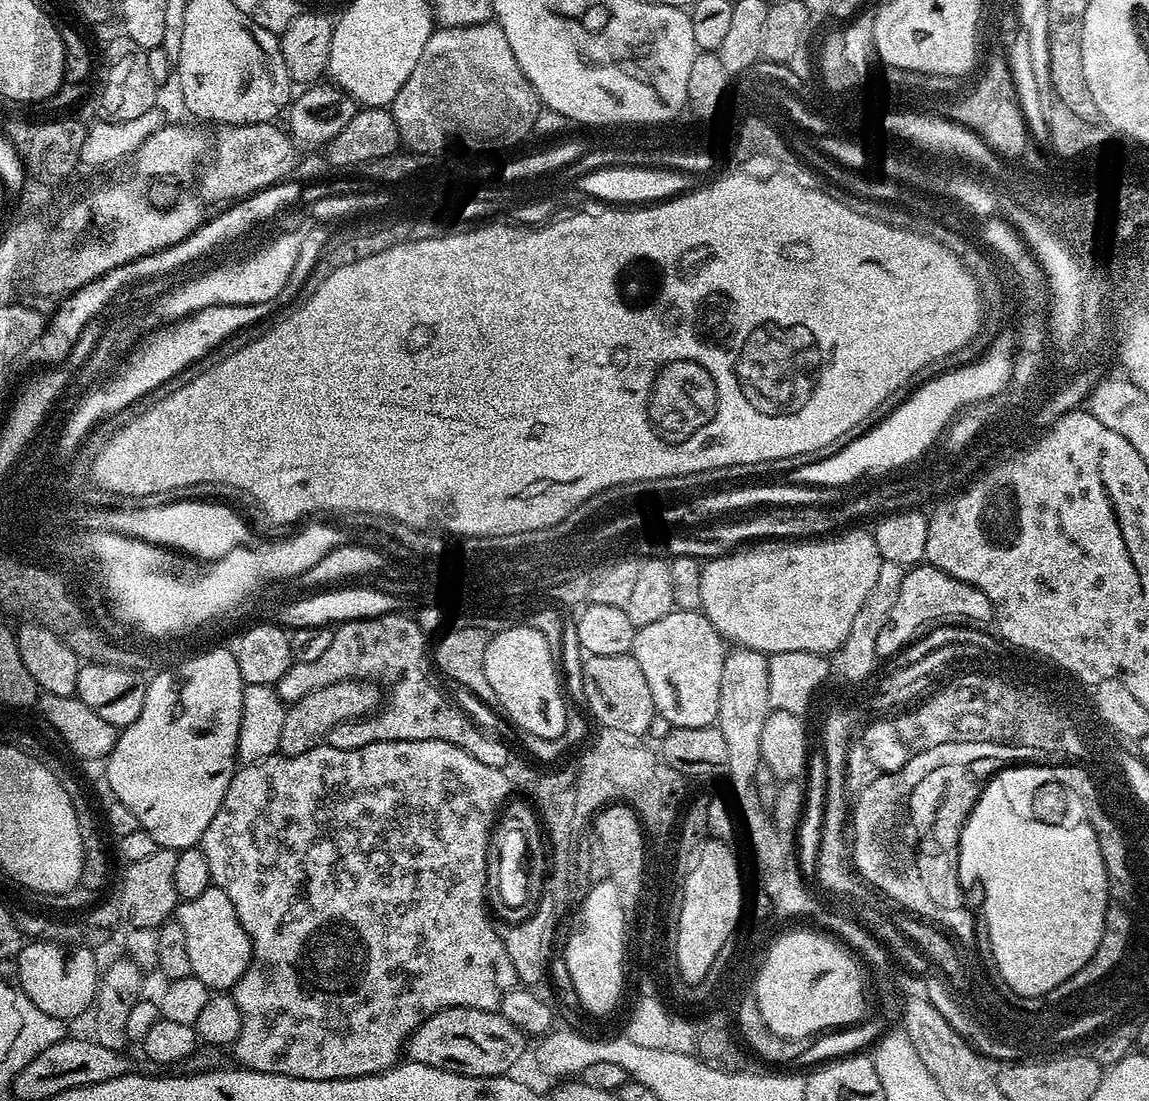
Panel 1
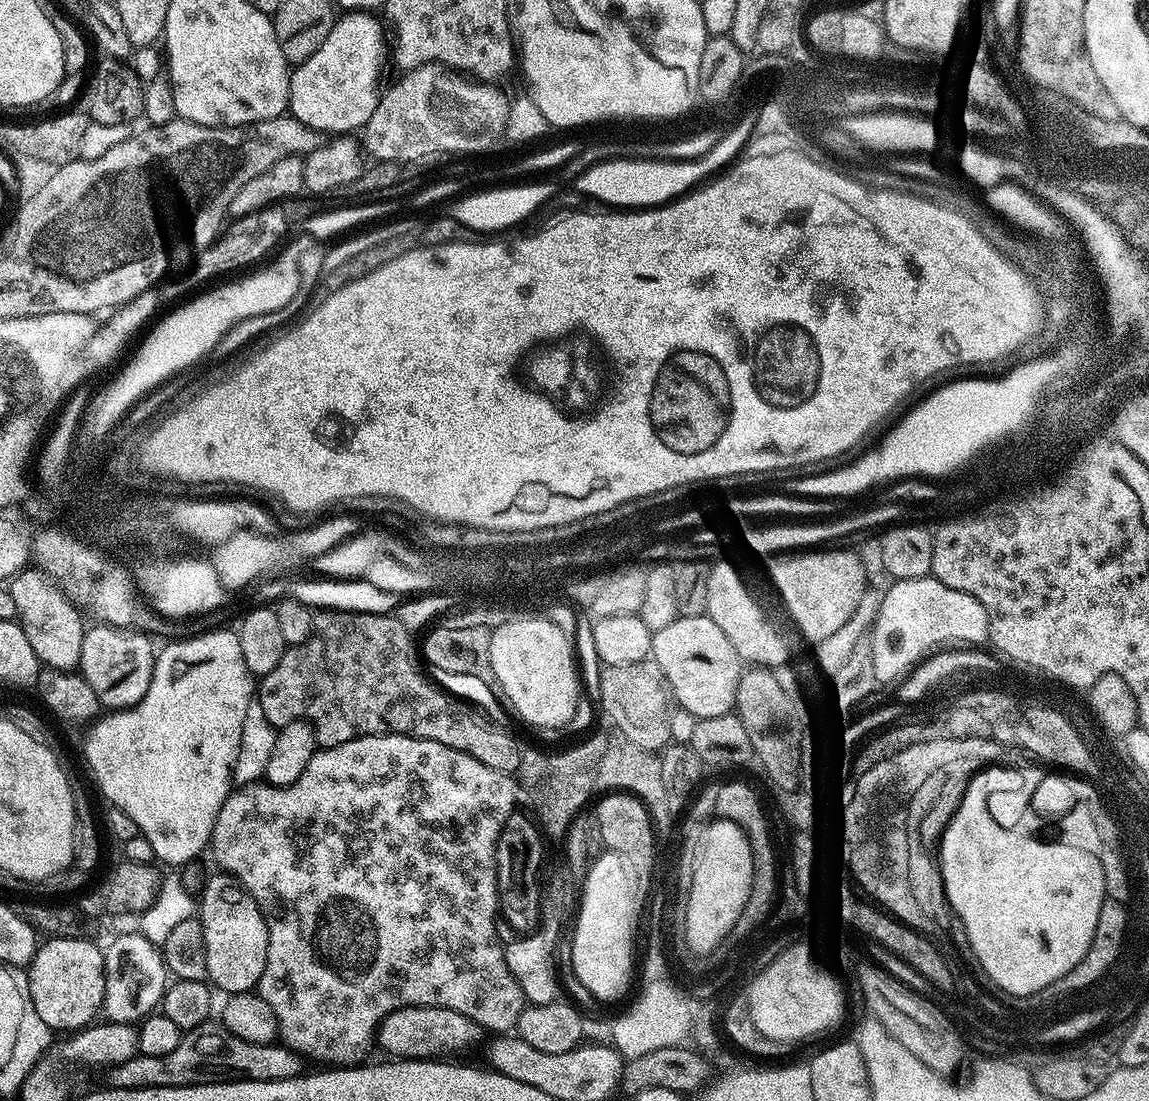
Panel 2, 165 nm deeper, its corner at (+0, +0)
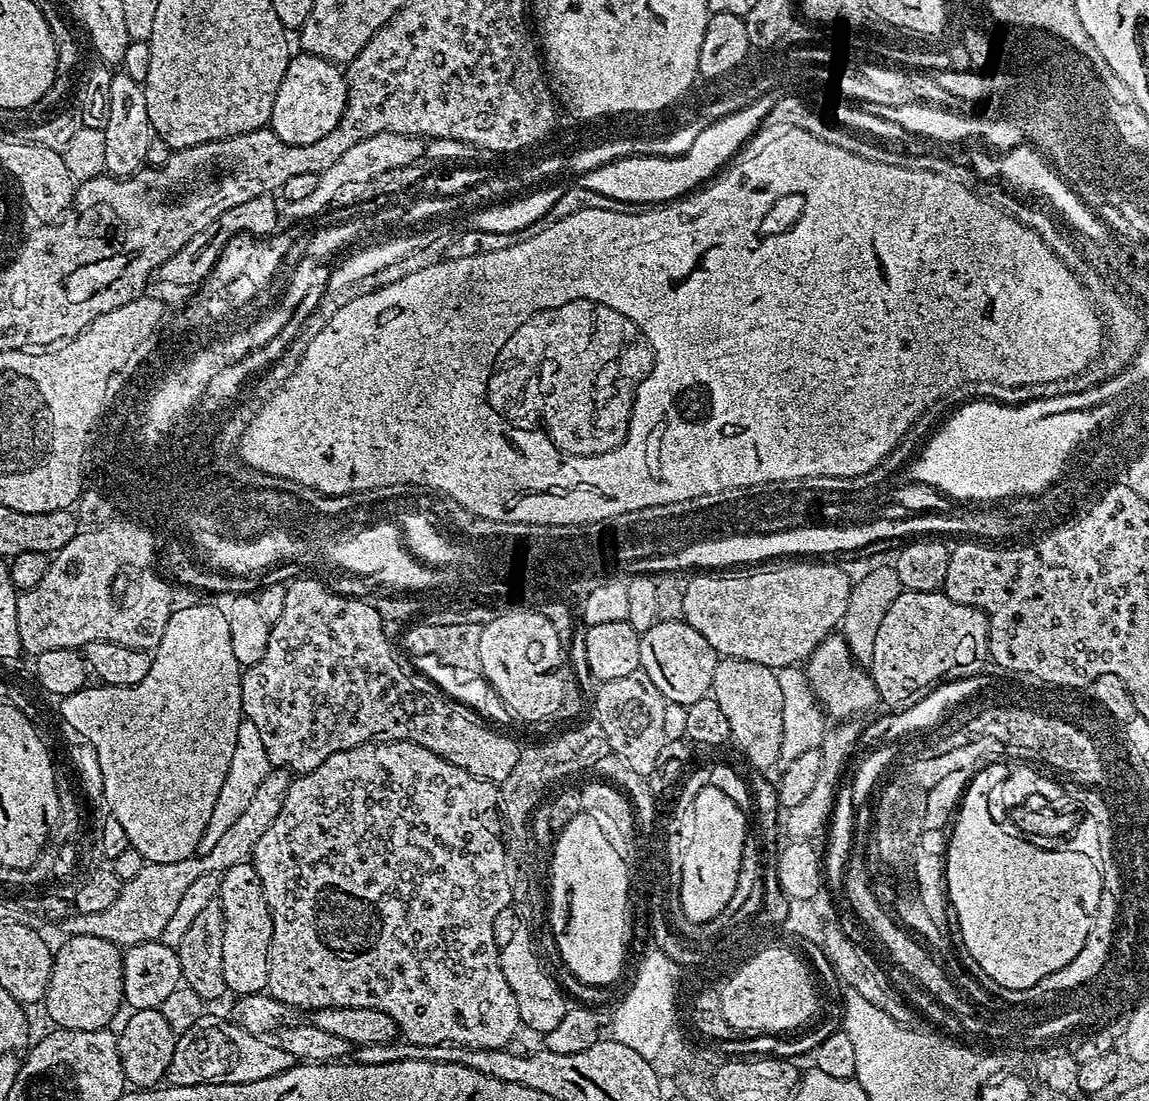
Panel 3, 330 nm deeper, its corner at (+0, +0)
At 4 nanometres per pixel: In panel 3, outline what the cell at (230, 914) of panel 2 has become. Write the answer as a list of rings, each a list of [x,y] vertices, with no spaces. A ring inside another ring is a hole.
[[[251,862],[230,866],[220,876],[218,899],[224,911],[226,935],[222,938],[222,974],[226,977],[228,992],[237,996],[254,996],[268,987],[270,974],[270,942],[272,918],[262,890],[262,878]]]

